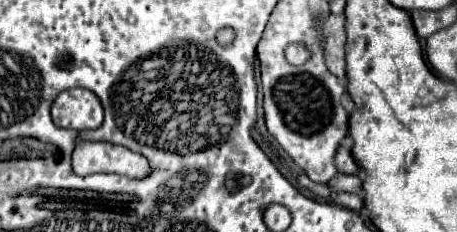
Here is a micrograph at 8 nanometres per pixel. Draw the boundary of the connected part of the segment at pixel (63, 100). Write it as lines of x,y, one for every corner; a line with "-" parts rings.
69,89
55,99
51,117
63,129
97,129
103,123
103,107
91,91

